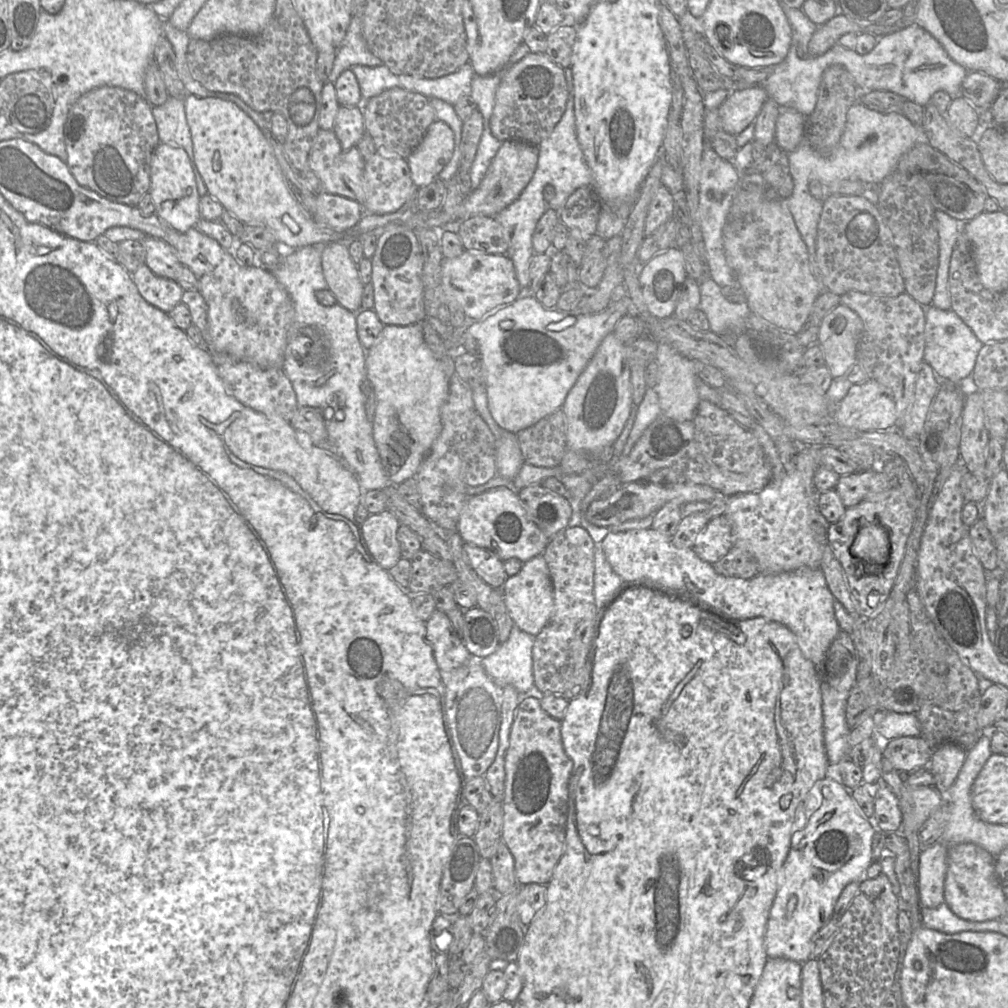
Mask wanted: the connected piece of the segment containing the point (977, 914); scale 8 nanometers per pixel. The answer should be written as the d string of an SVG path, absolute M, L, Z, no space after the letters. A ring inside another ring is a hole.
M960 843L948 848L948 867L944 884L944 899L949 908L968 921L999 919L1007 898L995 870L994 856L973 843Z

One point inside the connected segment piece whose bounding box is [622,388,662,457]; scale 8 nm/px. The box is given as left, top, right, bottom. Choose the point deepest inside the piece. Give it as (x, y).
(649, 410)

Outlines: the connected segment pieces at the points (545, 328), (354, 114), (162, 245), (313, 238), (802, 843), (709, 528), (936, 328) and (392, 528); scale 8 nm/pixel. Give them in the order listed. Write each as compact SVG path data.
M626 295L611 303L602 312L591 315L572 315L557 309L545 308L535 296L518 298L513 303L486 313L481 319L472 321L467 330L477 341L477 356L485 375L488 407L496 423L511 433L532 426L542 418L562 408L567 394L576 383L602 340L614 332L622 316L639 316L640 311Z
M340 106L333 131L344 149L357 147L366 132L362 107Z
M145 236L141 243L145 250L145 264L156 275L176 281L177 270L183 265L174 248L167 242Z
M187 94L183 100L186 119L190 128L191 138L193 142L194 162L196 168L204 181L208 195L220 202L226 211L230 212L231 215L234 215L243 224L262 225L267 227L274 234L277 242L291 249L299 249L312 244L328 244L331 241L334 241L340 235L345 234L334 233L328 228L328 226L317 223L309 214L305 212L305 210L301 207L301 204L298 203L295 196L287 188L282 175L282 171L278 165L270 143L268 142L262 131L259 129L259 127L256 125L256 123L252 120L252 118L249 117L243 110L241 110L235 103L216 97L198 97L192 94Z
M826 775L822 779L822 803L807 824L791 836L788 857L783 870L782 884L771 903L765 931L768 958L785 958L804 963L811 957L811 941L815 933L833 915L834 906L842 890L851 882L861 881L873 861L872 839L876 833L869 820L859 811L851 792Z
M720 515L710 520L697 535L692 548L699 558L713 564L722 558L733 544L732 526L724 515Z
M931 305L925 308L925 319L924 362L941 381L964 384L971 377L984 344L952 309L944 311Z
M388 510L370 514L360 527L361 536L368 553L384 570L391 569L401 559L398 541L400 522Z

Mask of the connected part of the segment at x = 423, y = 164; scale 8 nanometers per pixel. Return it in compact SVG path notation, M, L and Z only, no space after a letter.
M443 121L433 122L419 144L406 158L411 179L416 188L438 179L439 173L450 161L454 150L454 134Z

